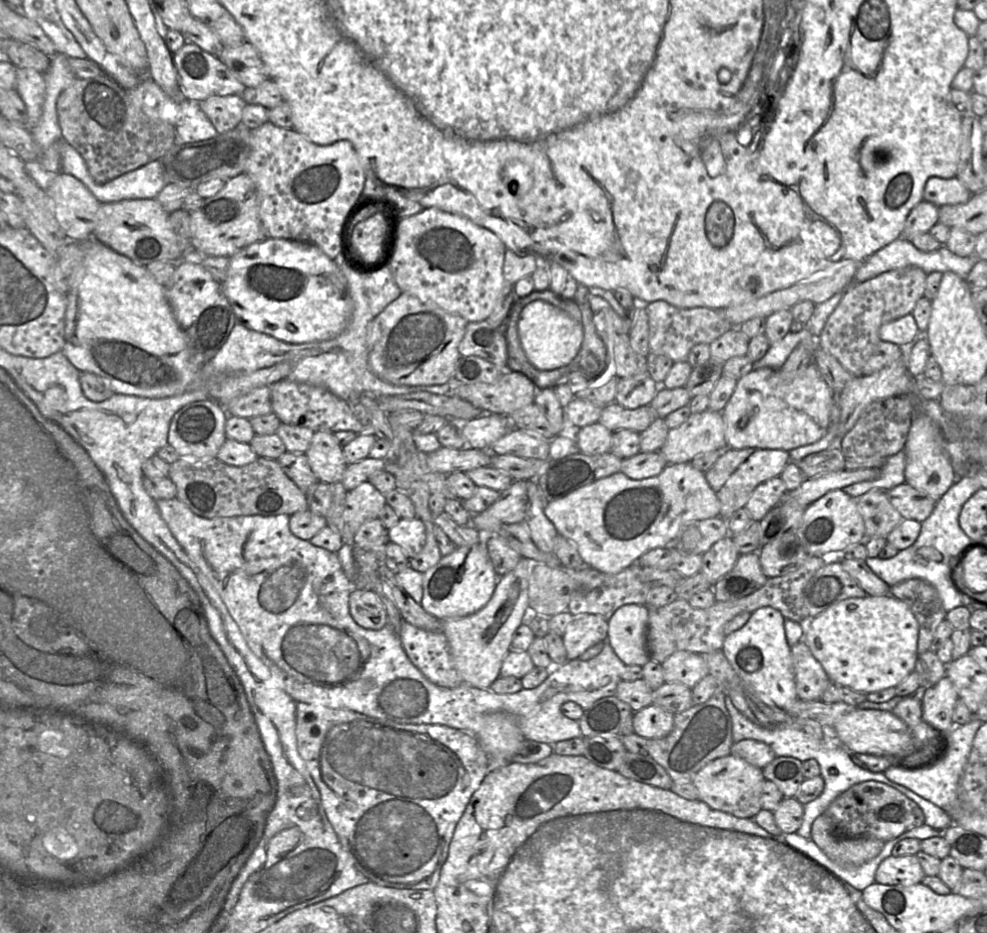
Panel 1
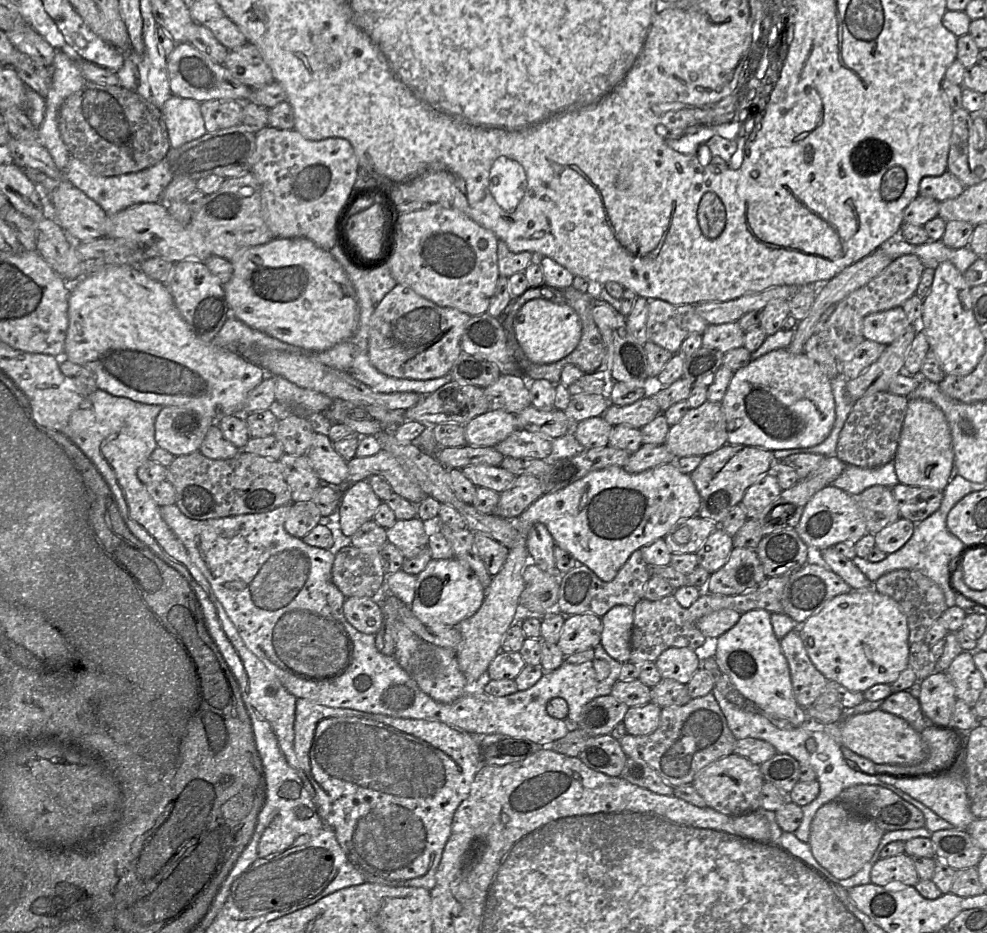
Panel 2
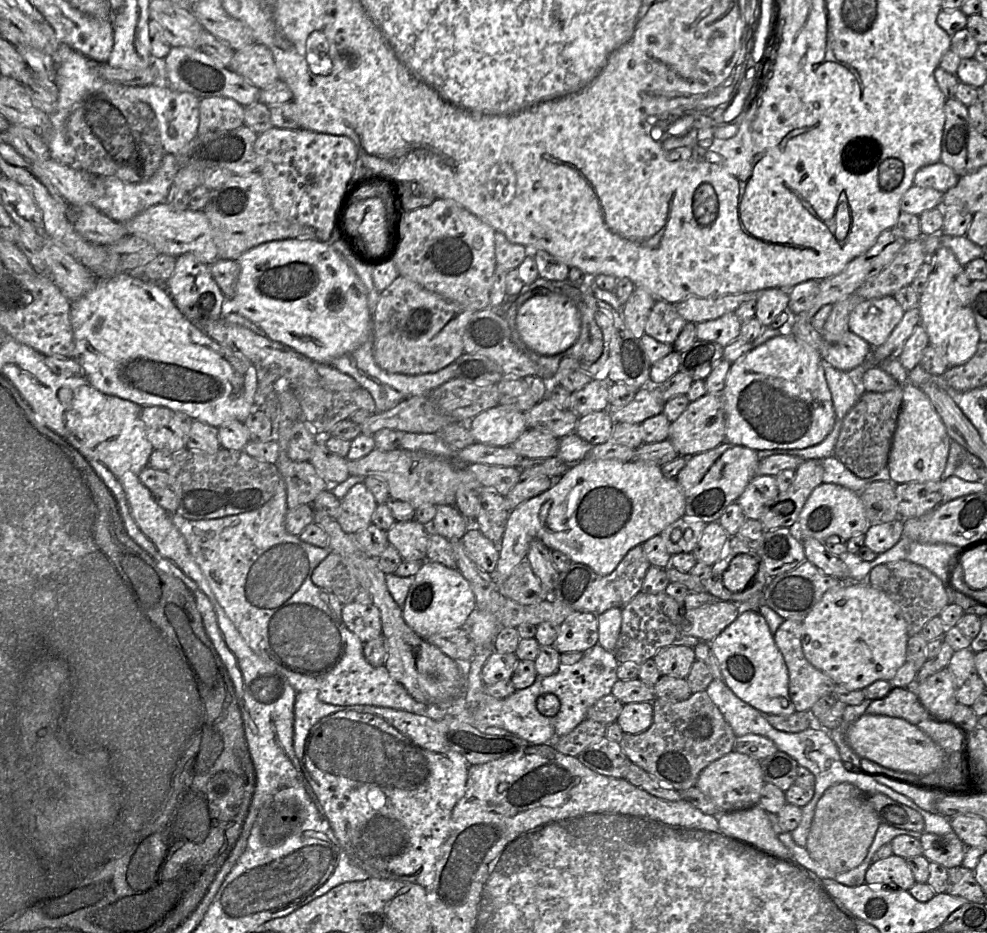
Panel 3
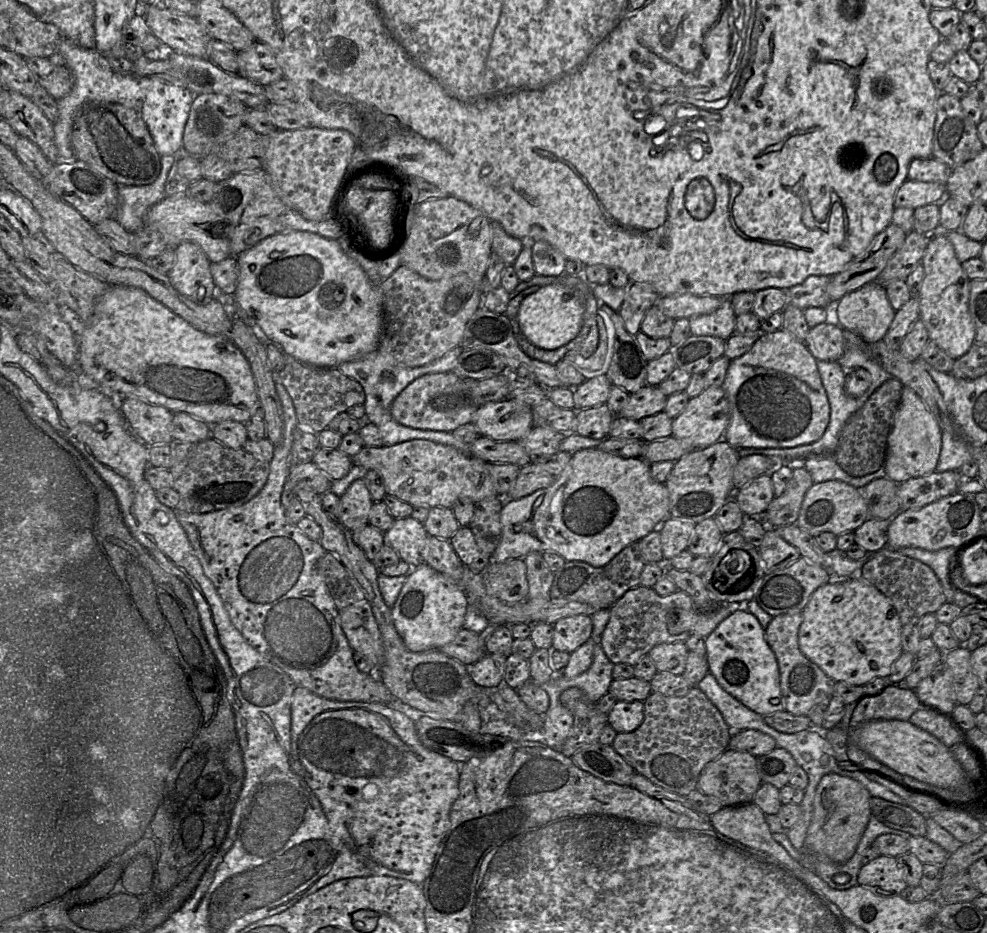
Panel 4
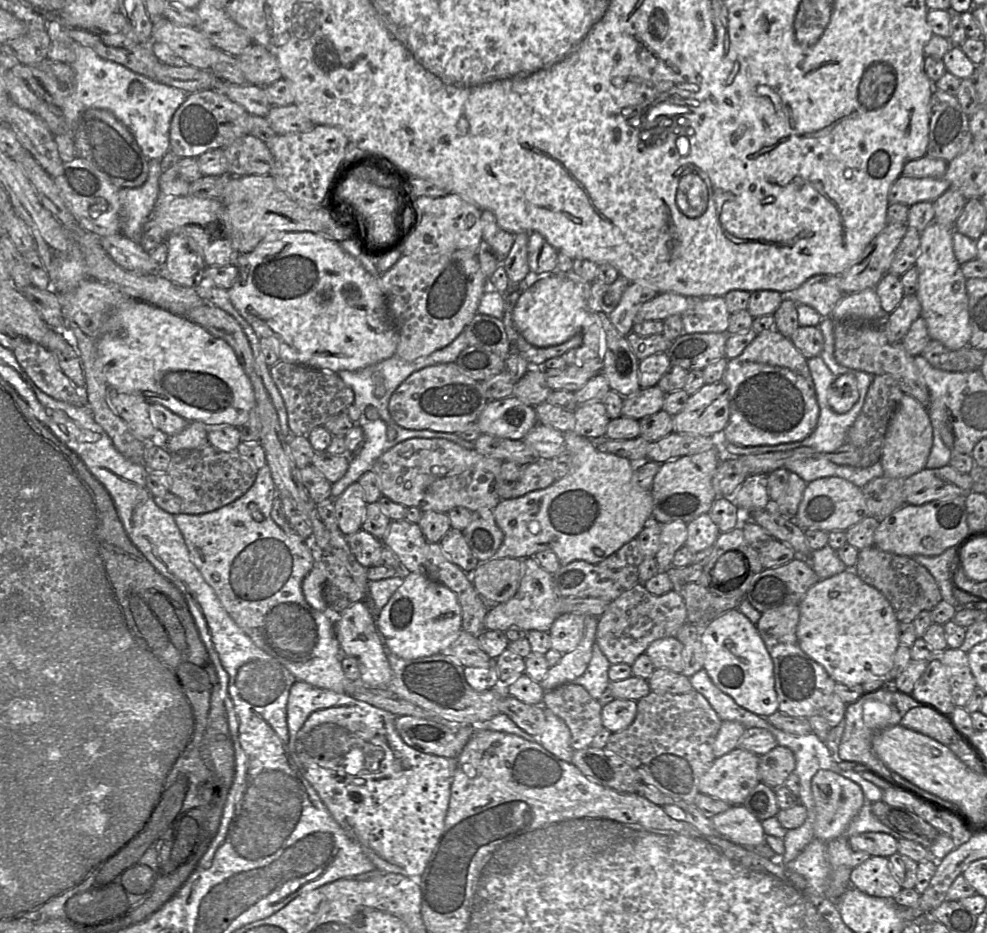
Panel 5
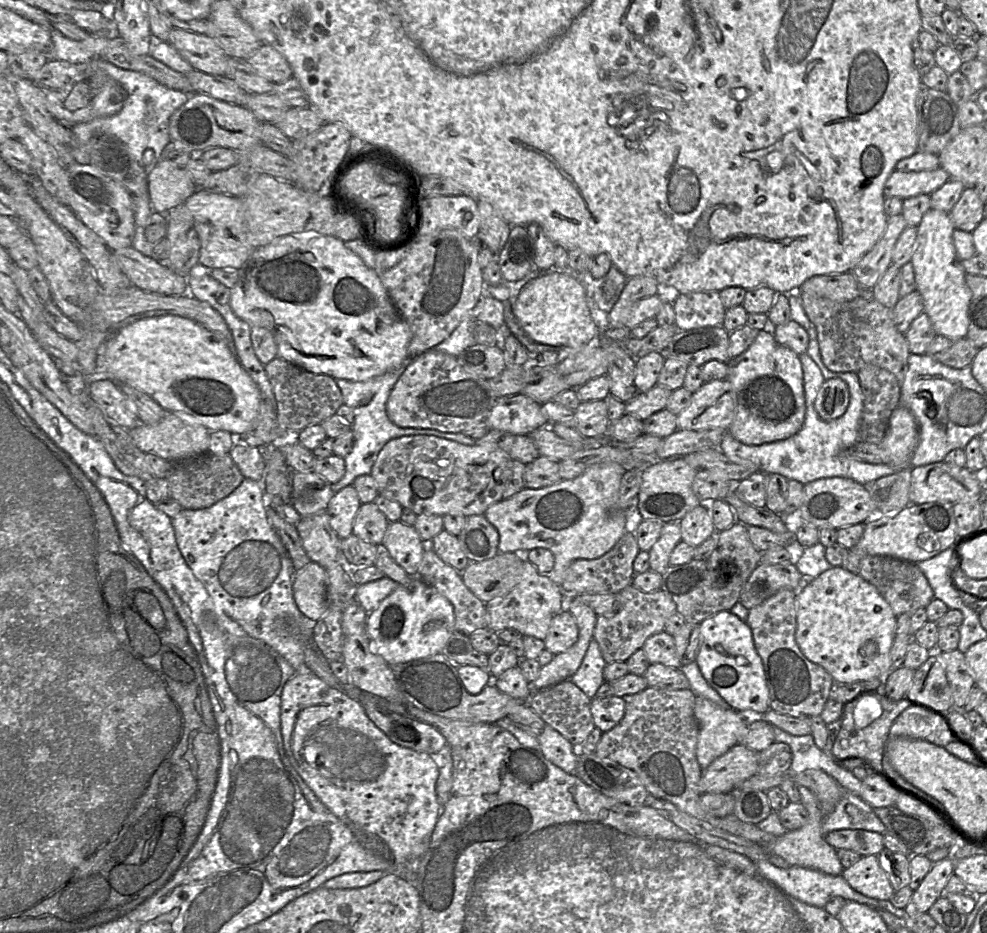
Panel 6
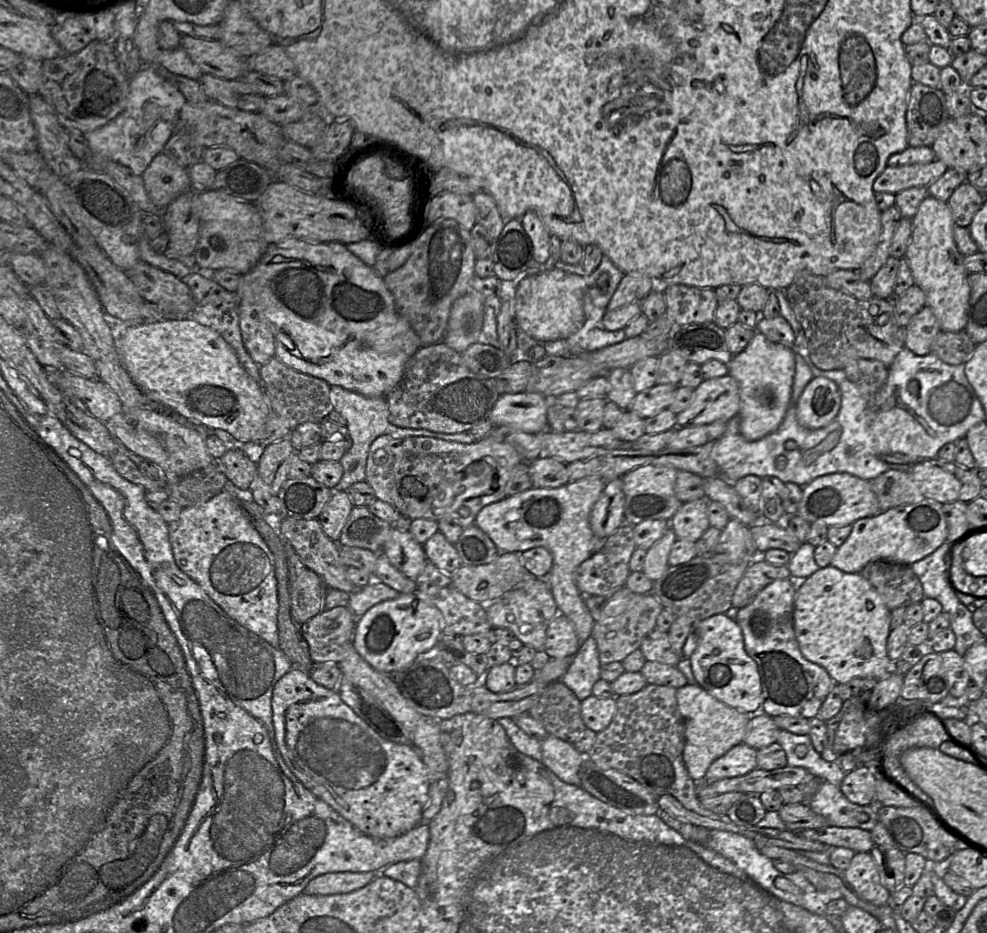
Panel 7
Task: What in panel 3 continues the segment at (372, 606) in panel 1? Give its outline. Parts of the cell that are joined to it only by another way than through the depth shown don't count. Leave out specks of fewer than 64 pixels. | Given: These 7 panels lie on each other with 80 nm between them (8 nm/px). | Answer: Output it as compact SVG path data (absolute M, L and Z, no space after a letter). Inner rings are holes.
M372 602L343 605L341 614L347 628L363 643L382 635L380 612Z

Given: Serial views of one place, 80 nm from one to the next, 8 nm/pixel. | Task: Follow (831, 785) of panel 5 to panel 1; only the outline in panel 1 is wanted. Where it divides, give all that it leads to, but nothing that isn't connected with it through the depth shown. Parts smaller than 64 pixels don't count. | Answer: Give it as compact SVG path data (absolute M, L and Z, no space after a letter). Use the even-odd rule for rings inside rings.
M827 814L818 816L811 827L811 839L834 863L858 867L874 858L884 847L883 841L869 837L835 837Z

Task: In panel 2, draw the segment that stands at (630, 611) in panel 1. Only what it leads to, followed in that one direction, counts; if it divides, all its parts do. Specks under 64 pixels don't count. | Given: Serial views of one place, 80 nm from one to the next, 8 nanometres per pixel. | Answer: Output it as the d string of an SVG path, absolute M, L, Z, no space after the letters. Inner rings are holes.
M617 605L601 617L600 644L613 659L623 664L630 660L633 619L634 608L627 605Z

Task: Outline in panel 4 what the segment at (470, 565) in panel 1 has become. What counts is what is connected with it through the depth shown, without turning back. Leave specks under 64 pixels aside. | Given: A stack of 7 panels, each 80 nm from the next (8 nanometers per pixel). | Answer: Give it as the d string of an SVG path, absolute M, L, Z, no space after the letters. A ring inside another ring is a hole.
M425 563L411 568L411 575L391 607L394 626L406 647L412 652L439 650L453 641L465 626L469 611L469 601L464 590L450 577Z

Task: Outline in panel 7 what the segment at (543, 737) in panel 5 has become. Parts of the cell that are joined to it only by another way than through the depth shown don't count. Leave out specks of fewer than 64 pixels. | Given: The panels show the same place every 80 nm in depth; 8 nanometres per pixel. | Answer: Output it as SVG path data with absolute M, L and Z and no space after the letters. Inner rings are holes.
M548 735L541 742L541 749L541 762L545 767L563 782L581 786L579 771L585 755L576 751L574 745L553 735Z

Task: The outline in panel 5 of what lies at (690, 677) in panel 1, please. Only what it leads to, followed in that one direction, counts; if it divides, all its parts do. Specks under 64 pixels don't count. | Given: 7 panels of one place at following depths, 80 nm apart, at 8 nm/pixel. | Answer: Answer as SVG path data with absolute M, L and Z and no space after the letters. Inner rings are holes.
M675 637L653 641L645 651L655 668L666 668L676 673L683 671L683 644Z

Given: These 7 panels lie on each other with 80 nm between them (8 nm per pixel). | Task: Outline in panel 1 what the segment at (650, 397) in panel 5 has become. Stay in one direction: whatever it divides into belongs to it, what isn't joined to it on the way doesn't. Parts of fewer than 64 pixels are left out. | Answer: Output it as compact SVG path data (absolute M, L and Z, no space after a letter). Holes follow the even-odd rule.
M613 402L602 409L598 422L611 432L629 429L641 433L656 419L650 404L627 409Z

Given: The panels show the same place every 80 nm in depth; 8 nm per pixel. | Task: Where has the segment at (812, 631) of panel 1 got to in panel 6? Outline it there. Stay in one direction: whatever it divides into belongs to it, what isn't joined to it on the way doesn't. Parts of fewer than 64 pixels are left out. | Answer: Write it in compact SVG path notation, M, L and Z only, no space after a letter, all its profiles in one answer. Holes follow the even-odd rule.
M840 566L832 567L814 579L804 580L796 591L796 643L808 660L831 675L836 685L884 678L892 670L890 650L895 639L896 618L875 586Z

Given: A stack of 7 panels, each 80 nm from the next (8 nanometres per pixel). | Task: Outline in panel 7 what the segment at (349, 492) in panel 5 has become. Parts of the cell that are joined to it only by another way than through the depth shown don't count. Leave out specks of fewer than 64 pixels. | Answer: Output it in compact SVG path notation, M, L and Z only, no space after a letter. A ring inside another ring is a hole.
M339 491L332 495L318 518L324 533L331 540L338 541L353 507L347 491Z

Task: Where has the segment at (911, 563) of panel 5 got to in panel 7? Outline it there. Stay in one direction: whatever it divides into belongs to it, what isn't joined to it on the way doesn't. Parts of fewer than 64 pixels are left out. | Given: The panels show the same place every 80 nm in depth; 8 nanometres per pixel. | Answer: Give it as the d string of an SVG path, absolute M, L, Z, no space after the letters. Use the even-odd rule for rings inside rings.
M875 561L859 574L874 587L890 611L921 603L925 598L922 584L910 565Z

